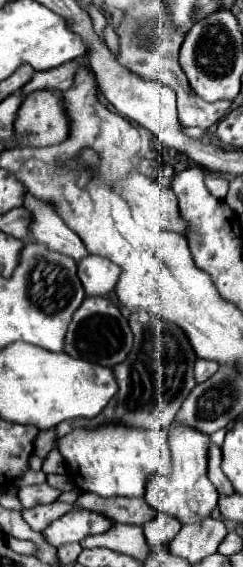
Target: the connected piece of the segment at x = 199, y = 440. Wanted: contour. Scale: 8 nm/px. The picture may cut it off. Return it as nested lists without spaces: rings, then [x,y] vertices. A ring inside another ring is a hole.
[[[173,426],[169,432],[169,446],[173,452],[171,474],[165,478],[153,478],[145,494],[145,500],[157,512],[167,514],[179,520],[181,524],[201,522],[211,516],[211,512],[217,508],[217,498],[219,498],[219,492],[205,474],[205,446],[209,446],[209,438],[197,430]]]

